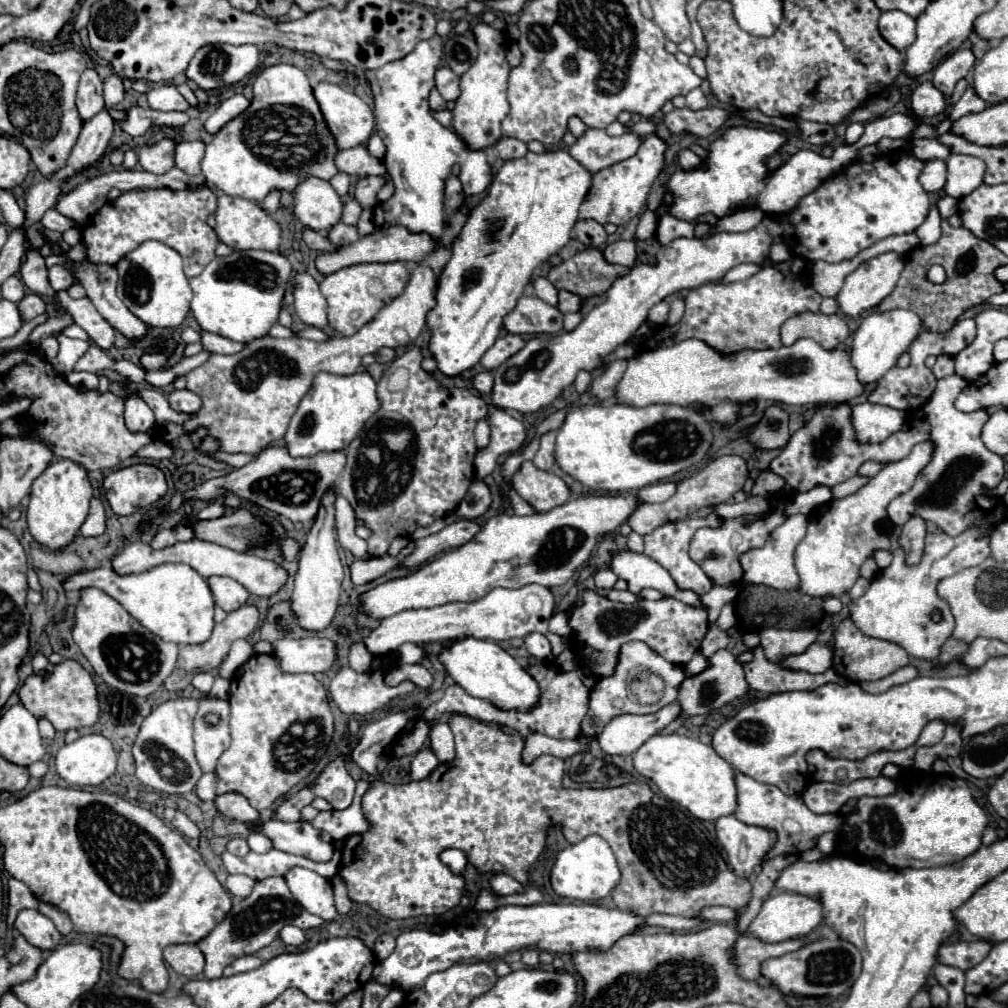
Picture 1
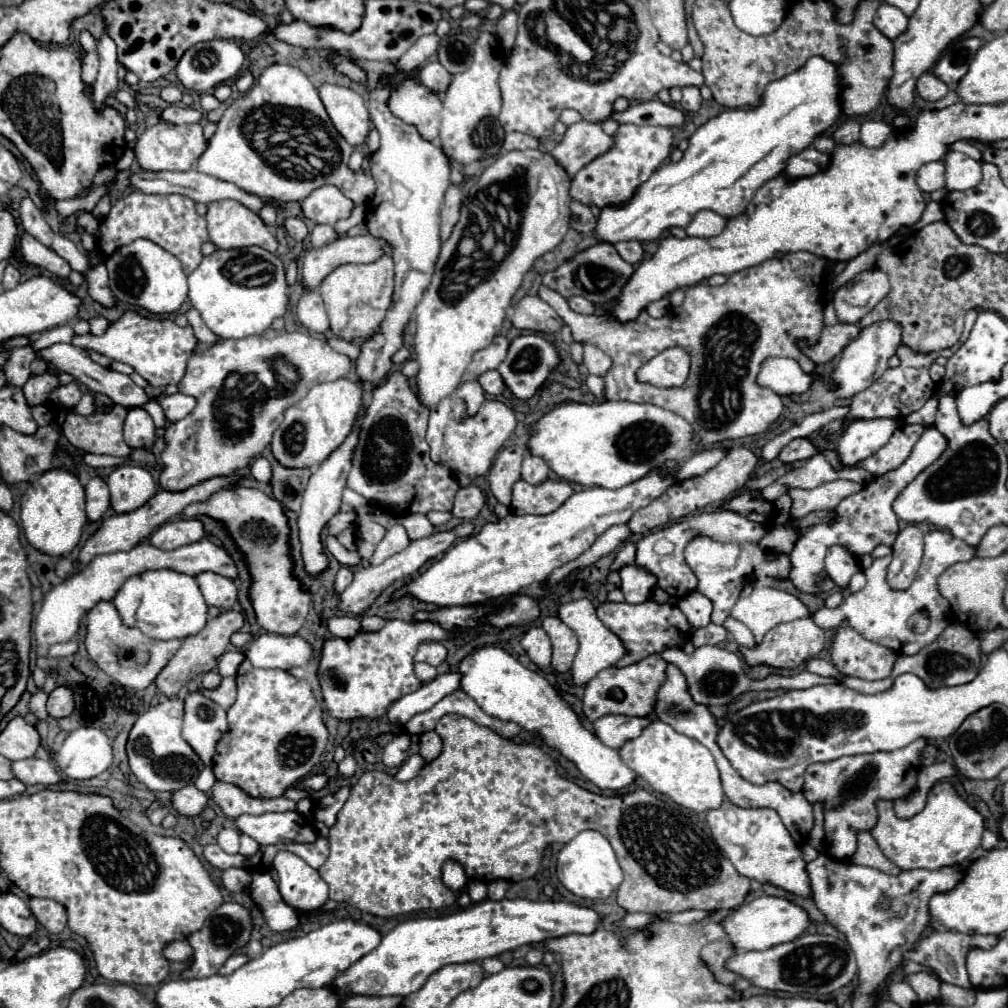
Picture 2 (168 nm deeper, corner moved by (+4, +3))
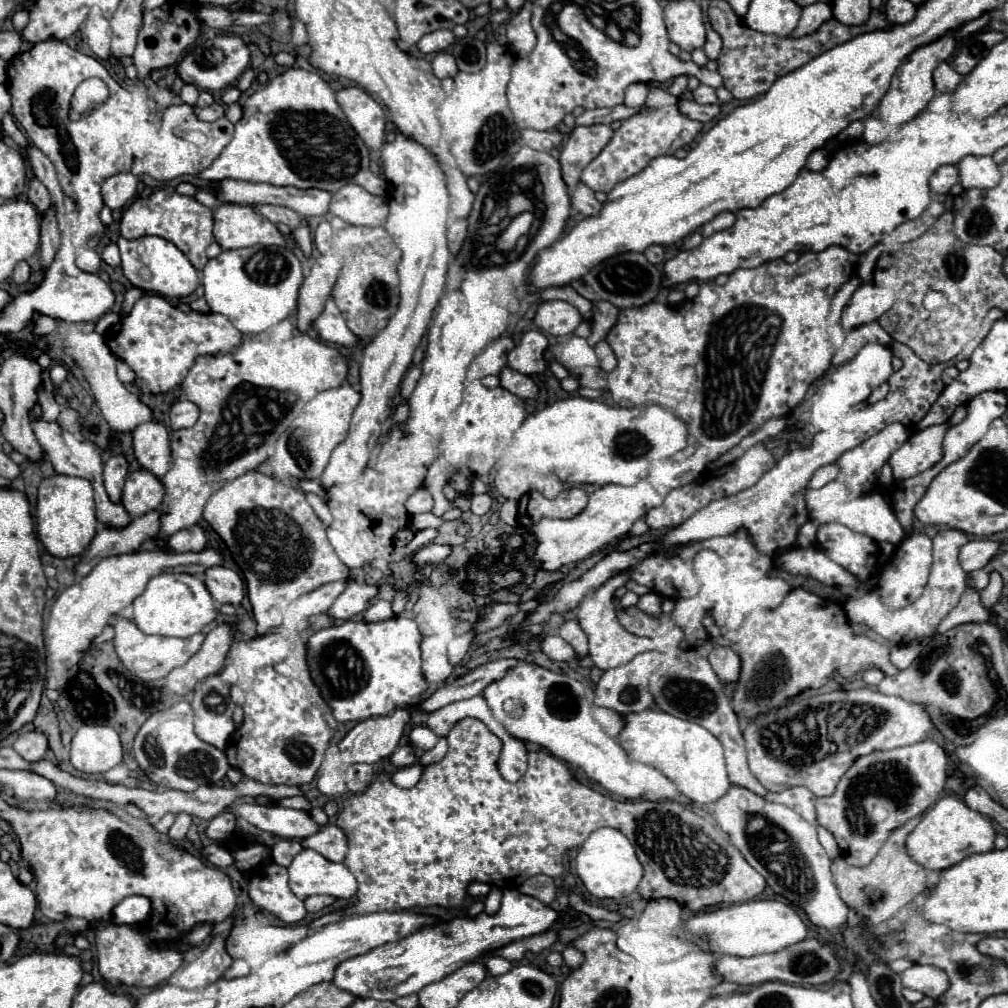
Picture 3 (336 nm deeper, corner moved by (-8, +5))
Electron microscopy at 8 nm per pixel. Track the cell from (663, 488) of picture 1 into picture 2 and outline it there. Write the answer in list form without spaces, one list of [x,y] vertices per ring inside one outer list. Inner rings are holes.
[[[722,447],[700,451],[700,453],[692,455],[692,457],[676,471],[674,479],[676,479],[676,481],[684,481],[684,479],[690,479],[690,477],[696,477],[696,475],[704,475],[704,473],[710,471],[724,455],[726,455],[726,449],[722,449]]]

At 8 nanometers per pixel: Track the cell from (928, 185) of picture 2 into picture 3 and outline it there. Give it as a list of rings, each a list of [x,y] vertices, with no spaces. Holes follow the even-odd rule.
[[[942,165],[930,177],[930,189],[938,195],[948,195],[950,187],[958,183],[958,169],[956,165]]]

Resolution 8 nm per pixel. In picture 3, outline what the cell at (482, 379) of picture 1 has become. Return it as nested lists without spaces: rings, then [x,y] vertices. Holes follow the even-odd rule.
[[[504,367],[500,373],[500,387],[508,389],[510,393],[514,393],[520,399],[532,399],[538,395],[538,387],[534,385],[534,381],[510,367]]]

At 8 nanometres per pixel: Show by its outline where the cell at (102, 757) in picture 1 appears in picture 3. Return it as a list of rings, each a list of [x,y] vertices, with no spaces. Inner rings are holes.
[[[82,725],[72,737],[70,763],[82,773],[106,773],[122,763],[122,743],[112,727]]]

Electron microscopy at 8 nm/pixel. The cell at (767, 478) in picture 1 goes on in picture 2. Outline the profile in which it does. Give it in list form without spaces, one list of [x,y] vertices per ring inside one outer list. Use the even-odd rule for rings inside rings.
[[[830,481],[824,483],[816,489],[804,491],[804,489],[790,489],[788,495],[792,497],[792,509],[790,509],[790,517],[804,517],[812,511],[820,511],[820,509],[834,509],[844,497],[854,495],[862,489],[862,485],[854,483],[854,481]]]

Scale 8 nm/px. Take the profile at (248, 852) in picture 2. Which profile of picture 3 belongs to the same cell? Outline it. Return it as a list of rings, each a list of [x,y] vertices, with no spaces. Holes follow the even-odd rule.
[[[252,843],[252,845],[246,845],[238,851],[232,851],[232,855],[234,855],[236,867],[240,871],[252,871],[252,869],[260,867],[262,863],[266,863],[266,859],[270,859],[272,849],[262,843]]]

